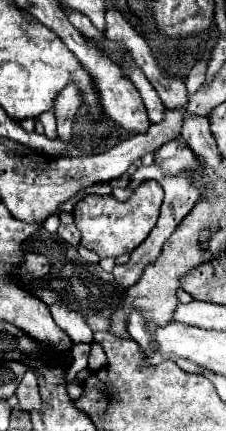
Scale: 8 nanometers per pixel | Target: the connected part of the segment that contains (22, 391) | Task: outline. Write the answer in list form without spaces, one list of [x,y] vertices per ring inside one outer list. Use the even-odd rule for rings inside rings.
[[[27,370],[19,388],[17,388],[17,398],[19,398],[19,408],[25,412],[31,410],[39,410],[41,408],[41,400],[39,400],[39,388],[37,388],[37,376]]]

